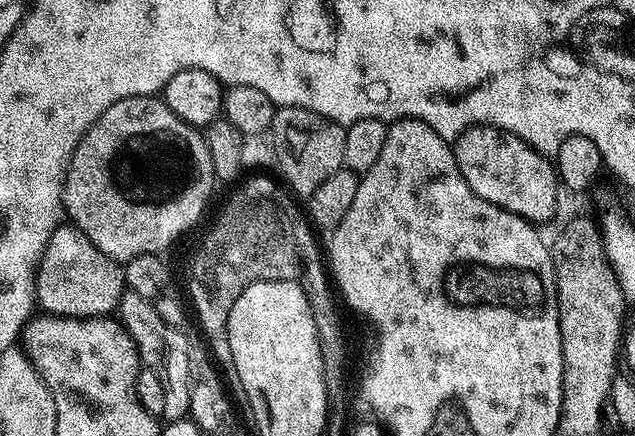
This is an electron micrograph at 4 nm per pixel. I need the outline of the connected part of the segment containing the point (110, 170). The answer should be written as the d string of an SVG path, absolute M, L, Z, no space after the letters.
M159 97L127 98L118 100L118 104L106 108L106 112L98 116L98 120L82 136L78 148L72 154L72 159L68 161L68 170L64 173L64 212L67 221L85 234L106 256L123 264L134 256L140 256L143 251L164 246L164 243L168 243L173 235L179 234L180 230L196 218L196 214L200 212L200 206L213 197L212 185L217 185L217 182L218 179L210 160L208 143L204 141L203 133L197 127L187 126L181 118L174 116L174 112L170 112L168 105Z

